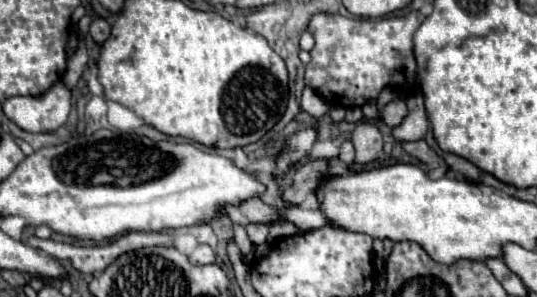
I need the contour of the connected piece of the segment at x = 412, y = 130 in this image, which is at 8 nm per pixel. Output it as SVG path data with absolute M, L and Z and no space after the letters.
M421 95L411 97L409 115L403 119L401 125L397 125L397 127L391 129L391 135L393 135L397 141L419 141L419 139L427 133L429 121L427 121L425 111L423 111L423 115L421 115L421 105L423 105L423 97L421 97Z

